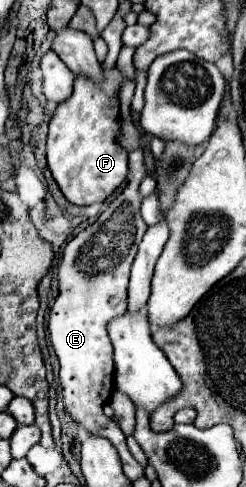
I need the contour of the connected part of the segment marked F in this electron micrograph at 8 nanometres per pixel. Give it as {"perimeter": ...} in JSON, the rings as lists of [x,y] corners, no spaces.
{"perimeter":[[[101,66],[101,70],[103,80],[95,84],[87,76],[75,76],[69,100],[57,104],[49,122],[47,164],[65,198],[77,206],[103,202],[127,178],[127,152],[117,144],[121,132],[119,88],[127,78],[117,66]]]}

